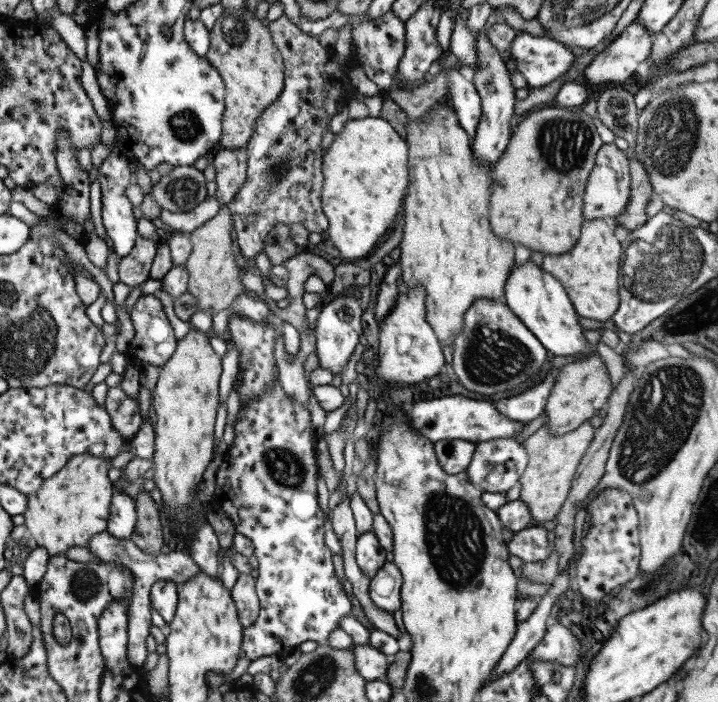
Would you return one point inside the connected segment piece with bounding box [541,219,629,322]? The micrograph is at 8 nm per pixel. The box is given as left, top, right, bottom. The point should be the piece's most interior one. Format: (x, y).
(590, 273)

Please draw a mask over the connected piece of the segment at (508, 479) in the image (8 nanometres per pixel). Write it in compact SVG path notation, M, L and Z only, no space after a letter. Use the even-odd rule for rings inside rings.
M510 438L475 443L472 460L464 476L483 492L504 492L517 484L527 467L525 446Z

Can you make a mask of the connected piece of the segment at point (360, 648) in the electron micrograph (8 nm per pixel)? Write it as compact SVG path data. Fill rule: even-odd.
M353 643L348 649L353 650L355 667L367 681L384 679L390 661L389 656L382 654L369 644Z

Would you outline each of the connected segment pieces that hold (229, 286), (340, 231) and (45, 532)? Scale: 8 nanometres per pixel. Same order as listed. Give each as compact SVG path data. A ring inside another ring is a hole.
M226 204L221 205L213 218L205 221L200 228L196 228L188 235L193 247L185 266L189 276L187 292L198 300L196 312L212 310L212 314L216 315L229 308L236 296L243 293L244 288L234 257L237 249L230 209Z
M382 117L348 119L344 129L335 135L331 146L323 151L322 157L323 187L321 192L322 210L329 225L326 238L332 240L338 250L341 261L352 262L374 250L380 238L392 228L394 220L403 205L403 198L410 180L408 170L408 143Z
M72 455L70 460L55 474L42 481L41 487L27 497L24 512L27 536L33 536L38 547L44 548L50 555L63 556L73 546L88 548L88 542L98 533L107 530L108 515L115 487L108 477L110 462L92 455Z

